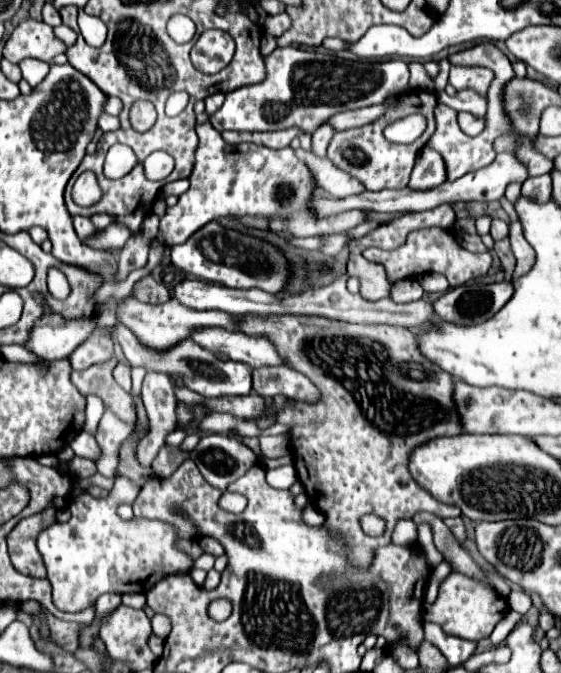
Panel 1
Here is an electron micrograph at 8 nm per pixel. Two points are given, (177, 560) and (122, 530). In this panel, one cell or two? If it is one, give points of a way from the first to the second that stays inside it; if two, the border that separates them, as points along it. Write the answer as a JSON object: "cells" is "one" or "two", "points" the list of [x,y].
{"cells":"one","points":[[151,543]]}

